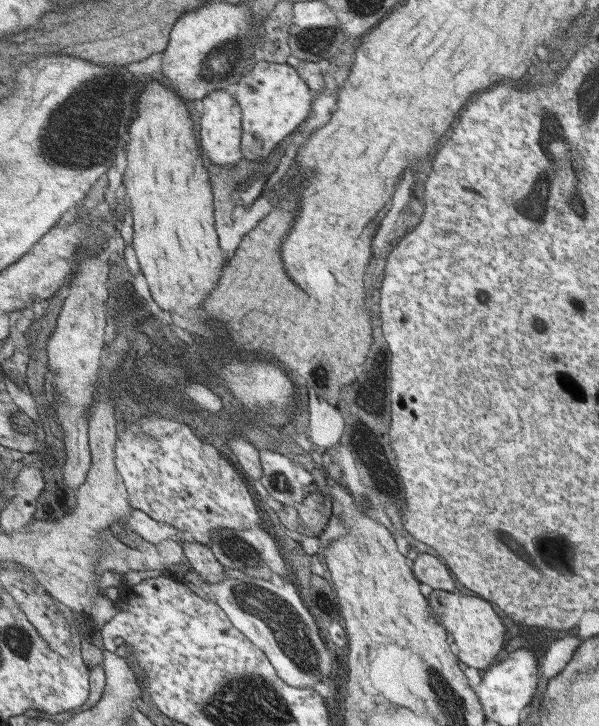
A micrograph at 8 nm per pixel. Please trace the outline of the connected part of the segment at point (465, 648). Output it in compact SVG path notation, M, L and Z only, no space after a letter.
M441 589L428 590L428 602L430 609L439 623L451 634L459 653L459 660L468 667L485 671L491 666L501 652L503 646L503 634L505 628L499 620L499 616L493 612L492 604L487 604L486 599L479 600L479 596L468 596L460 592L443 592Z

